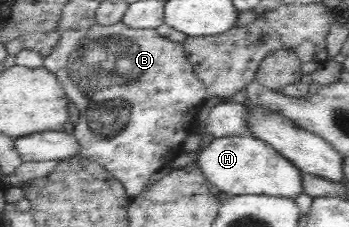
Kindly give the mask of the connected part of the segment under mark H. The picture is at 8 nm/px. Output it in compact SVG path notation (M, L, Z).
M252 134L214 139L199 154L196 163L208 182L230 197L270 196L296 202L304 194L302 172L298 167Z

